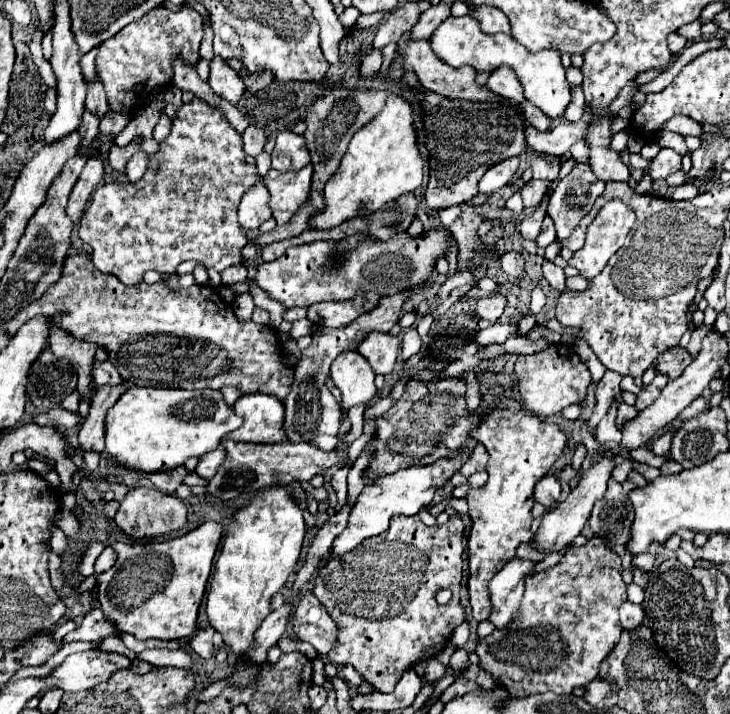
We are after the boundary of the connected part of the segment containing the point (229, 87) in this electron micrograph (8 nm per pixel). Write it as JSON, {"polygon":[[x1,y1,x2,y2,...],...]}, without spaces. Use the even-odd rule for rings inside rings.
{"polygon":[[219,56,213,58,213,62,211,62,209,86,215,90,215,94,219,94,219,98,227,100,233,106,241,100,241,96,245,92,245,84,243,84,241,76,229,64,225,64,225,60,221,60]]}

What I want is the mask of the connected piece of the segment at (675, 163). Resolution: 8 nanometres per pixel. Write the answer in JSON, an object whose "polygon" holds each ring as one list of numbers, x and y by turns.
{"polygon":[[661,148,661,152,651,160,651,166,649,166,653,180,667,178,677,170,681,170,681,154,671,148]]}

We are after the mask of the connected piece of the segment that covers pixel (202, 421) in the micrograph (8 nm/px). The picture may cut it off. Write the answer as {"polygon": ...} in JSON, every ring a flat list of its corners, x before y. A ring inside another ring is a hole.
{"polygon":[[133,386,121,394,107,412,105,446,121,466,143,474,183,466,191,456,199,458,215,450,223,436,237,430,243,418,223,400,219,390,139,388]]}

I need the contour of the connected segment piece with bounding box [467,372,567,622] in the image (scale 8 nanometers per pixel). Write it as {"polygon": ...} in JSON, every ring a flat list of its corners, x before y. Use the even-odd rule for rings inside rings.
{"polygon":[[479,372,481,382,481,406,479,412,483,420,471,432,471,438,481,442,489,454,487,472,489,480,479,490,467,492,469,516,473,520,469,534,469,598,471,598,471,616,477,622,483,622,491,614,489,600,489,580,495,576,497,568,493,560,509,560,515,558,515,550,519,544,533,544,531,532,531,508,533,488,535,484,553,468,557,458,561,456,567,436,555,424,543,422,539,416,531,414,527,408,519,404,513,396,513,378,509,374,495,372]]}

